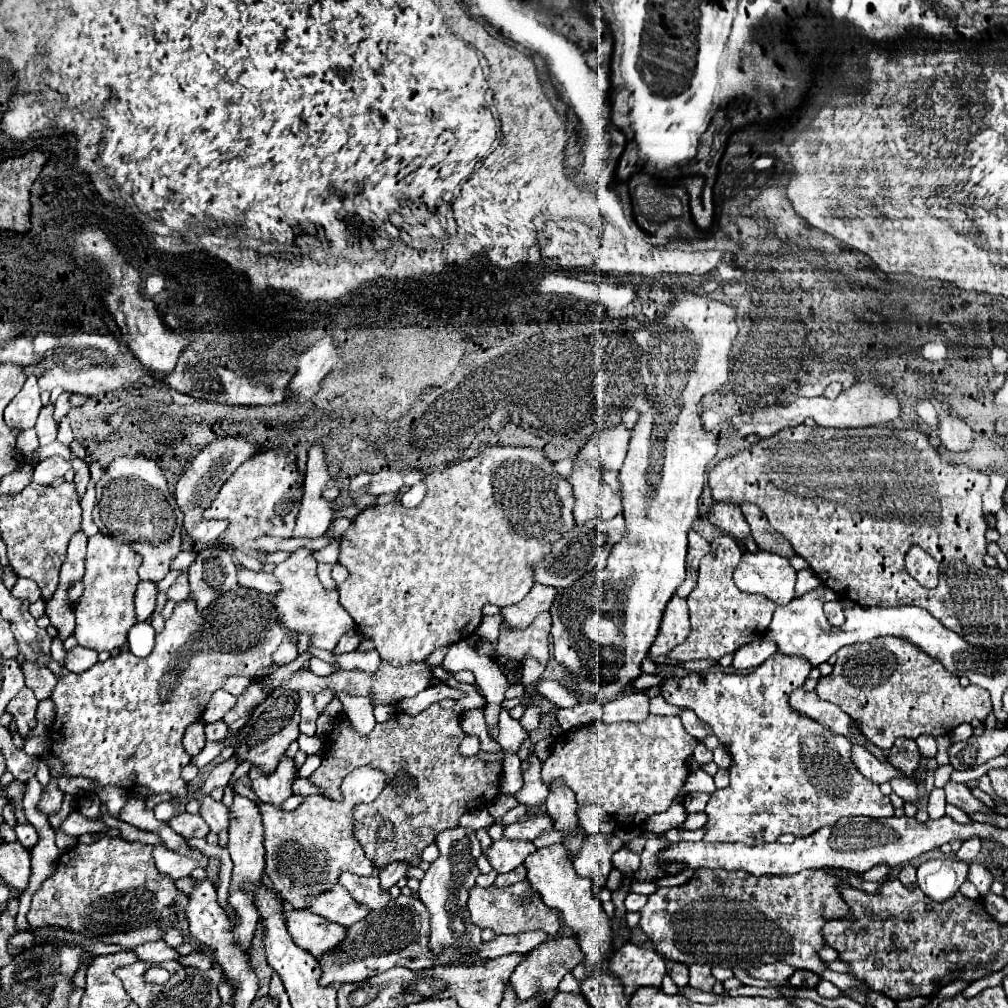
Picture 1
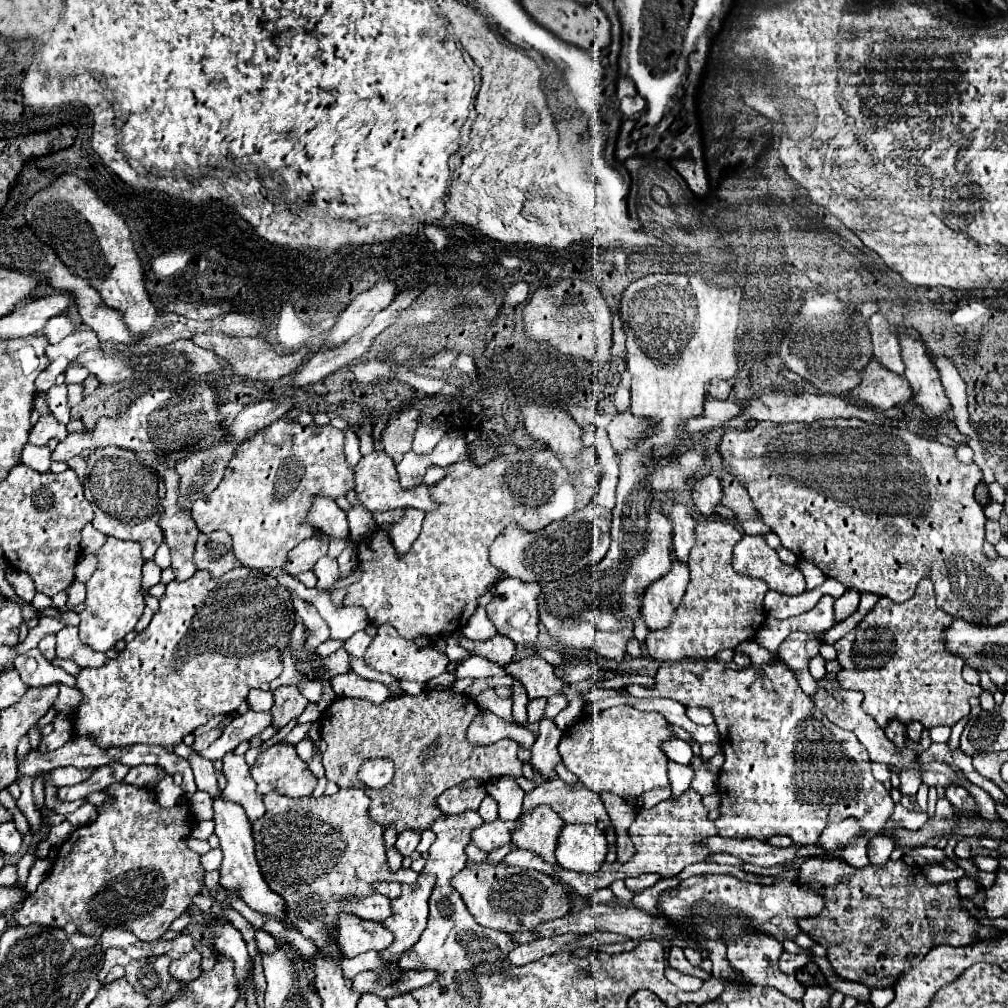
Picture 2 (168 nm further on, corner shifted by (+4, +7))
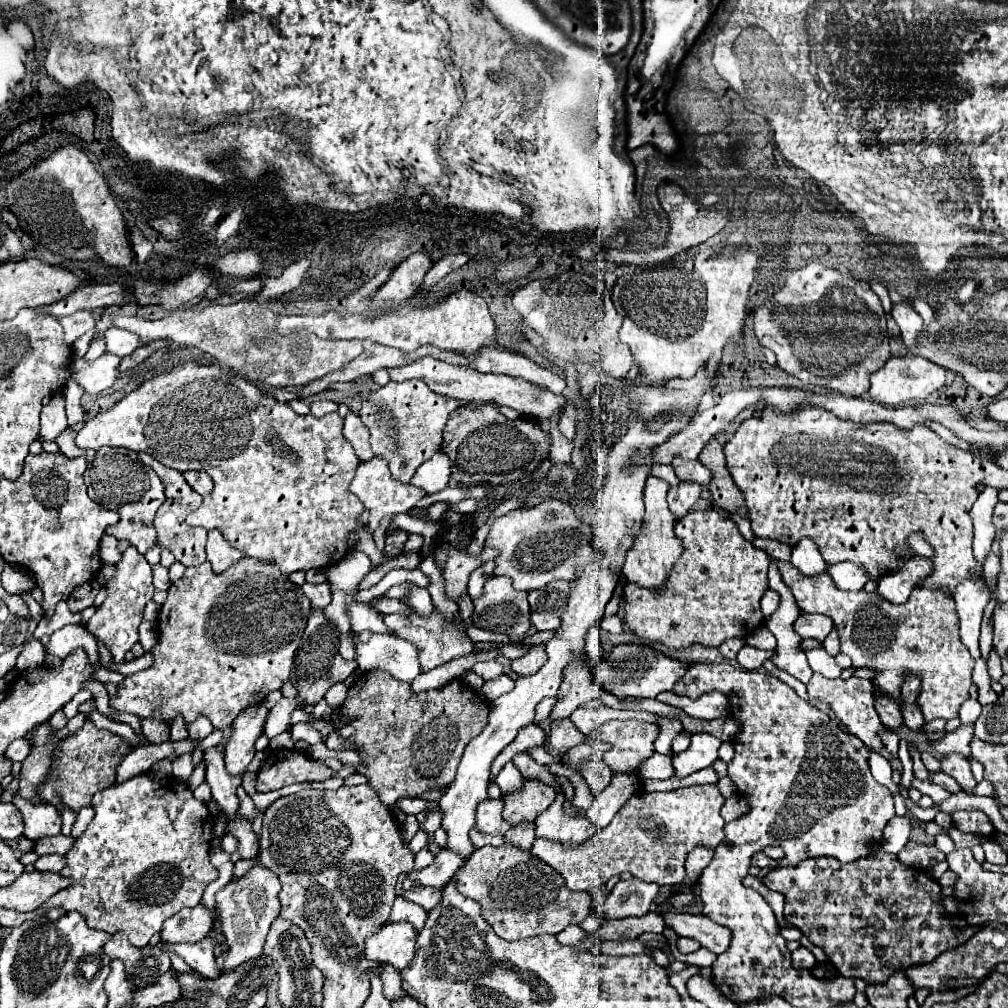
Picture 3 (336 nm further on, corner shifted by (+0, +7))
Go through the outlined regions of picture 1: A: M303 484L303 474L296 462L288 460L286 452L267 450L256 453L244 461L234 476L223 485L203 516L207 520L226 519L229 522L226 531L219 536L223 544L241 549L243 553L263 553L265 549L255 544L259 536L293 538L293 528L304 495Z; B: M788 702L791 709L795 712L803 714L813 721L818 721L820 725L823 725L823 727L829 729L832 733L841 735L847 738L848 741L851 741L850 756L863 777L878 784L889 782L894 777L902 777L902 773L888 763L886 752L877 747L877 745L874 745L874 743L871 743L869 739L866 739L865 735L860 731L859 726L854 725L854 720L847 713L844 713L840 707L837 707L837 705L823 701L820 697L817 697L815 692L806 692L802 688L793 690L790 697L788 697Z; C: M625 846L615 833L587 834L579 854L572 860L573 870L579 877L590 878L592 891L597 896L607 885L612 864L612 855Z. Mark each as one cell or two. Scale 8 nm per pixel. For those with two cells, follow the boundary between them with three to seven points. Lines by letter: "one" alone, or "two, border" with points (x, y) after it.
A: one
B: two, border (852, 744), (861, 744), (880, 761), (887, 762)
C: one

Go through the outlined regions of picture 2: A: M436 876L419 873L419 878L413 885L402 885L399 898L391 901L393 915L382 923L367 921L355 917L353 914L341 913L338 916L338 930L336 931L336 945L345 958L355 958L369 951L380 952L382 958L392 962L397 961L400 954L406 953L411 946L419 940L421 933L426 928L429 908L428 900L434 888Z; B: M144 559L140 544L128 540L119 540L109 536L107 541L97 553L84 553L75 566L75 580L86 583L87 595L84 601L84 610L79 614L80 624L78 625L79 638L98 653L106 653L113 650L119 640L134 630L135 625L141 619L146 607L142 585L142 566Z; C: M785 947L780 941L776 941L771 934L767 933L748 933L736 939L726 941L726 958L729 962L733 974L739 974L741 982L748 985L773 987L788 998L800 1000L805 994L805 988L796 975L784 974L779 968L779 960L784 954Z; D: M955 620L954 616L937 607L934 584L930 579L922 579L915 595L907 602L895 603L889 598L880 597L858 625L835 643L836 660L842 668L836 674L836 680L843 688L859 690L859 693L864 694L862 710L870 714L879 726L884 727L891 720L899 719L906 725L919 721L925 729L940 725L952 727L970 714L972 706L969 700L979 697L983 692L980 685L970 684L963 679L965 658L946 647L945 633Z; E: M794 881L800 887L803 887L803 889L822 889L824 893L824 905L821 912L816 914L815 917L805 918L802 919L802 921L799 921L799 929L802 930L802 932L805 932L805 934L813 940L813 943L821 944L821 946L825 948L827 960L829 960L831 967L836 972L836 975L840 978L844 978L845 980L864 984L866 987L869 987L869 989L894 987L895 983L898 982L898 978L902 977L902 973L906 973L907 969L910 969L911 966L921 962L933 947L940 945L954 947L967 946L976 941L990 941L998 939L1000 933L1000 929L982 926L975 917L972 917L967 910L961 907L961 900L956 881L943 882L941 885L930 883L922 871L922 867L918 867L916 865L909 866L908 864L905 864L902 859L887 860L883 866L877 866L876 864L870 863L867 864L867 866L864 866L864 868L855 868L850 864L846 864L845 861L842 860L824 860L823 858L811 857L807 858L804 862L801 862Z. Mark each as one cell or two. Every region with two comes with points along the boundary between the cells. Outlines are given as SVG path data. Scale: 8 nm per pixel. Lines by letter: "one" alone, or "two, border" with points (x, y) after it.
A: two, border (381, 923), (394, 935), (394, 938), (392, 943), (380, 953)
B: two, border (96, 553), (97, 563), (95, 569), (86, 582)
C: one
D: one
E: one

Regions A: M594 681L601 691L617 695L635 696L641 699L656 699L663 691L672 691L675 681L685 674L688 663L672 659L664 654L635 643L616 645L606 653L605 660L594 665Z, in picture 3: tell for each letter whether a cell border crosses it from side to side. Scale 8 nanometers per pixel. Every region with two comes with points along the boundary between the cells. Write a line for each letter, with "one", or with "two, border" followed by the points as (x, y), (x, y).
A: one

